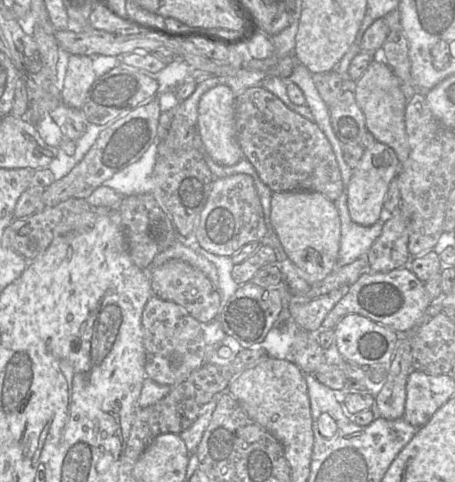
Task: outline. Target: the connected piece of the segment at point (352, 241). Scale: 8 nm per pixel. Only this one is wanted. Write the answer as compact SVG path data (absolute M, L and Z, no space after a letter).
M347 191L334 201L341 220L340 248L334 269L353 263L367 254L373 242L380 236L384 222L381 218L371 226L362 226L350 218Z

